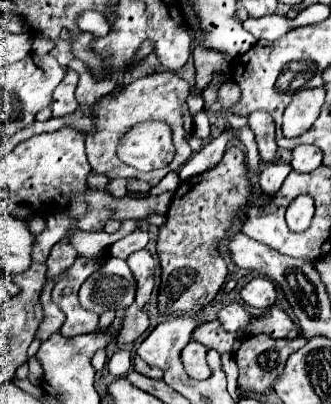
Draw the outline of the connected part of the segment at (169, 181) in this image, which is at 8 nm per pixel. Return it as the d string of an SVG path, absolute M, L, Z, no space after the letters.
M176 171L168 173L158 185L151 188L149 196L160 195L164 192L175 192L181 180Z

